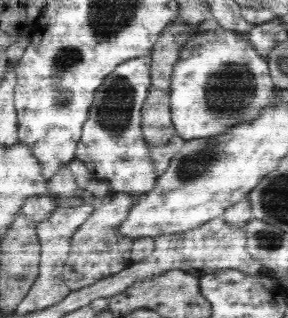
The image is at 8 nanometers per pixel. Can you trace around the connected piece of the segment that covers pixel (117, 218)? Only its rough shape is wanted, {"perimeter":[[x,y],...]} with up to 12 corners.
{"perimeter":[[130,193],[96,202],[62,271],[71,291],[130,266]]}

